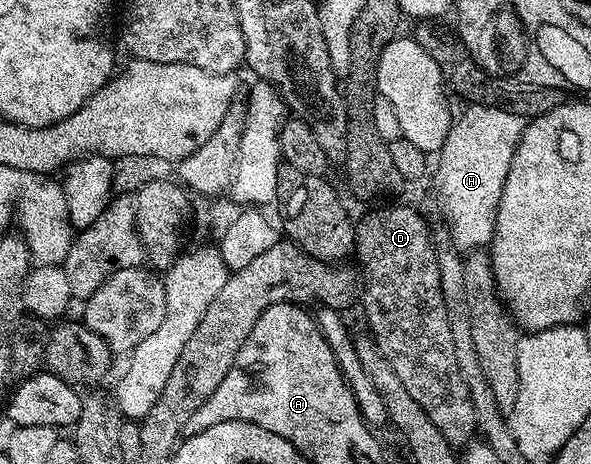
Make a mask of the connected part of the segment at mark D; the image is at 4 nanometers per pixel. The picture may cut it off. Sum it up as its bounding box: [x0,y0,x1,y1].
[354,204,478,446]

